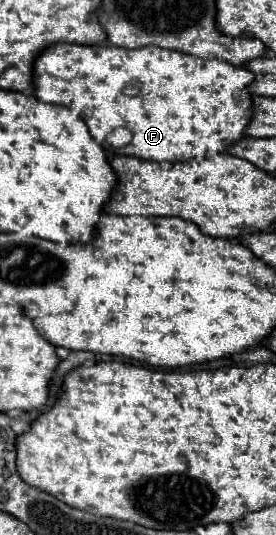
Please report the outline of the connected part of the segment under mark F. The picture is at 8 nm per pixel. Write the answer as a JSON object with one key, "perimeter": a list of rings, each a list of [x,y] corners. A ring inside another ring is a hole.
{"perimeter":[[[60,42],[60,44],[54,44],[54,46],[48,46],[42,54],[38,54],[38,58],[34,60],[34,90],[32,94],[40,100],[40,102],[50,102],[50,104],[60,104],[60,106],[66,106],[68,110],[72,110],[74,114],[82,116],[88,124],[88,130],[92,134],[94,140],[98,140],[102,146],[106,144],[104,142],[104,136],[108,132],[112,132],[114,128],[118,126],[124,126],[132,132],[132,142],[124,148],[112,148],[110,152],[114,154],[124,154],[124,156],[136,156],[136,158],[144,158],[144,160],[154,160],[154,162],[184,162],[188,158],[194,158],[194,156],[206,156],[206,154],[220,154],[220,152],[226,152],[230,144],[234,144],[236,140],[240,140],[244,136],[244,130],[252,118],[252,104],[250,104],[250,94],[248,94],[248,84],[254,80],[254,74],[250,74],[246,68],[242,66],[232,66],[228,62],[222,62],[222,60],[214,60],[214,58],[198,58],[198,56],[188,56],[184,52],[174,52],[174,50],[164,50],[164,48],[158,48],[158,46],[146,46],[146,48],[116,48],[116,46],[106,46],[106,44],[98,44],[98,46],[80,46],[80,44],[66,44],[66,42]]]}

